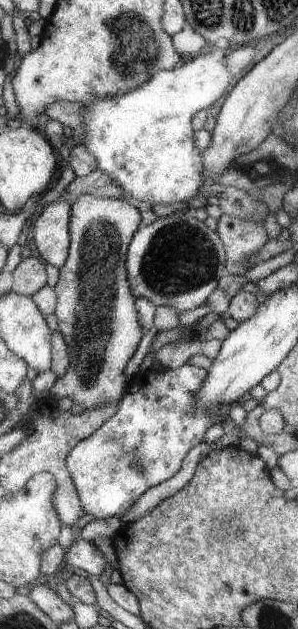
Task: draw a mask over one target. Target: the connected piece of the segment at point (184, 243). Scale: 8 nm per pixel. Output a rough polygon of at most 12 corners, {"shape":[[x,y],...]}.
{"shape":[[195,209],[131,241],[137,299],[207,305],[227,275],[221,235]]}

